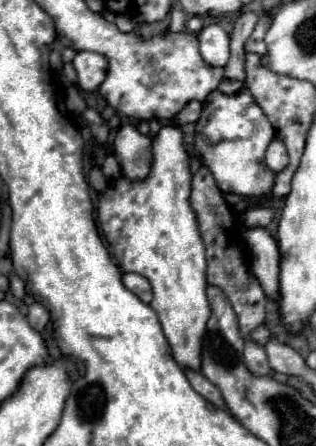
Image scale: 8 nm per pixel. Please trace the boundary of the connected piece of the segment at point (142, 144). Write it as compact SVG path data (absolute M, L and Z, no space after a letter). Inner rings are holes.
M122 125L116 133L114 157L120 163L122 175L130 179L146 177L150 169L150 137L138 133L132 125Z

